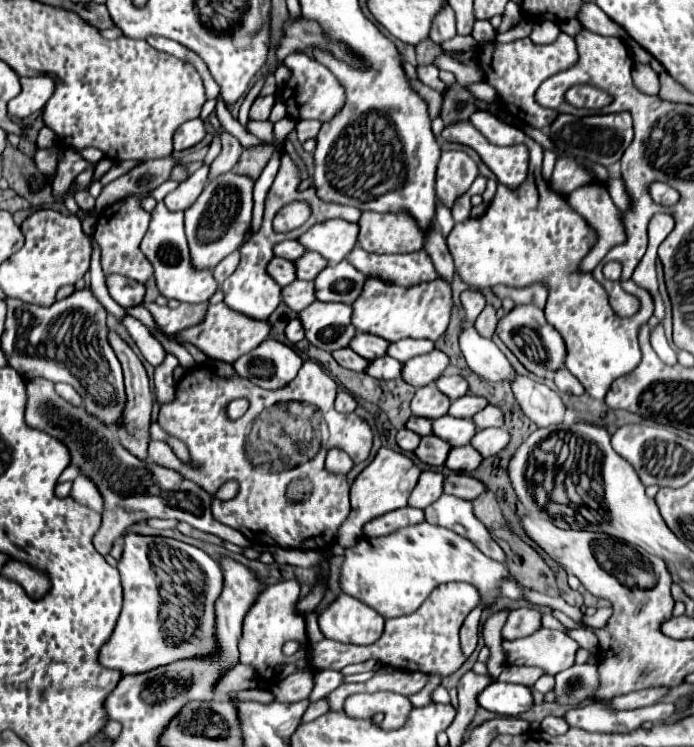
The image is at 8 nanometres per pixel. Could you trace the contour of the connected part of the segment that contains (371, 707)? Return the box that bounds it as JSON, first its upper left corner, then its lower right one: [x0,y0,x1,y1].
[346,691,412,729]

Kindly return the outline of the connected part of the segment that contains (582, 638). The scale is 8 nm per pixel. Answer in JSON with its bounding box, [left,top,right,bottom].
[568,627,598,653]

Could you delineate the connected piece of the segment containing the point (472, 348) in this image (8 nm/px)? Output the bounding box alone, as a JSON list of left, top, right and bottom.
[460,325,516,383]

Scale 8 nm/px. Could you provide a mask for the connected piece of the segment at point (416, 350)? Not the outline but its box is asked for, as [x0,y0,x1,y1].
[388,339,434,363]

